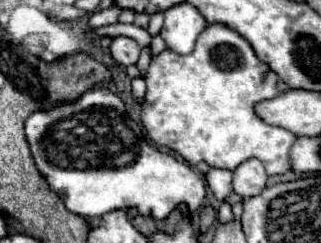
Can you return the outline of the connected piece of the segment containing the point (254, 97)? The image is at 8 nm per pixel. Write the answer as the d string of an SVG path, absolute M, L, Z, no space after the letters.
M209 24L197 38L197 46L191 54L181 56L167 48L153 58L153 78L147 78L145 94L147 108L151 106L153 110L145 110L145 114L141 114L141 122L147 130L147 136L155 144L175 150L193 166L205 160L213 168L235 170L241 162L253 156L263 162L269 176L285 174L291 170L289 150L297 136L285 128L265 124L255 112L255 104L279 96L277 82L279 76L255 56L251 44L243 36L225 24Z

